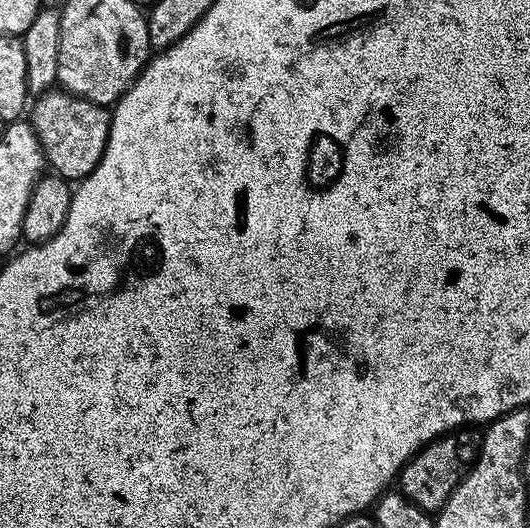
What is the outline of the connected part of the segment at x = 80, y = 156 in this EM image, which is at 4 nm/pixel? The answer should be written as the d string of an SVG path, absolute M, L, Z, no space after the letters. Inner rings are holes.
M54 88L34 99L29 123L38 134L44 159L53 166L52 171L68 182L78 182L93 172L107 148L111 111L106 105L91 103Z

